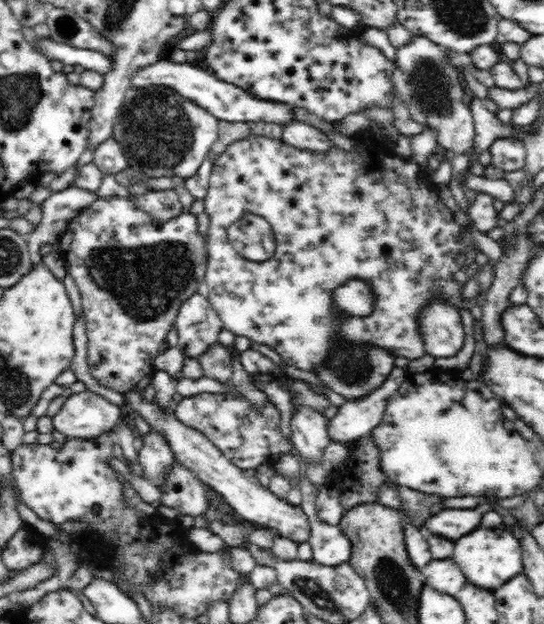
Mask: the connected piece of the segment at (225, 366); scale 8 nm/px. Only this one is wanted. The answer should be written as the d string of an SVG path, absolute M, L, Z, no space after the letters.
M212 343L198 358L204 376L228 383L232 372L232 353L221 343Z

